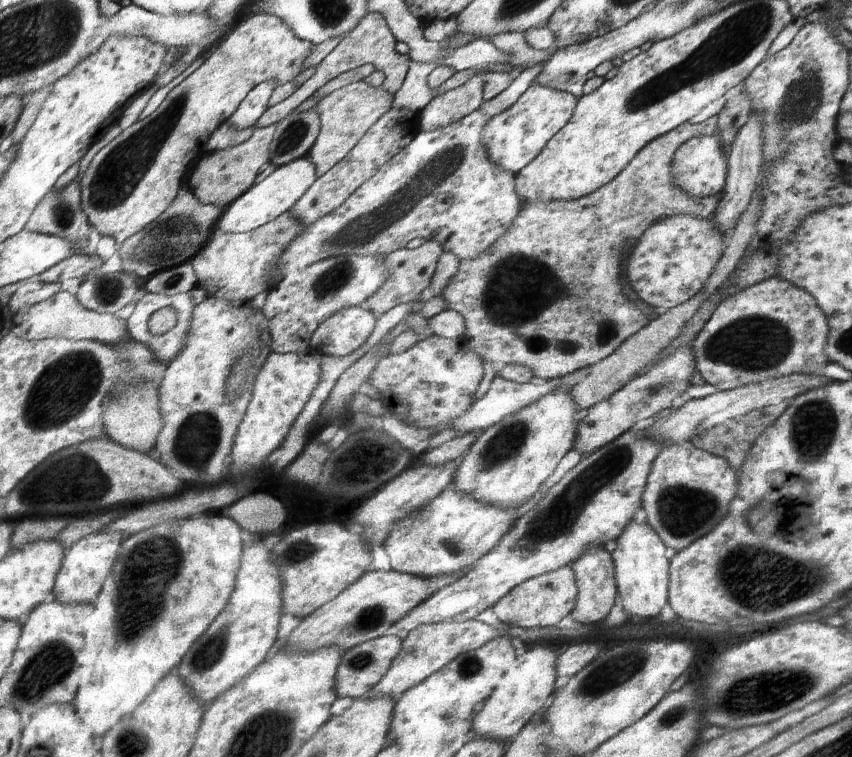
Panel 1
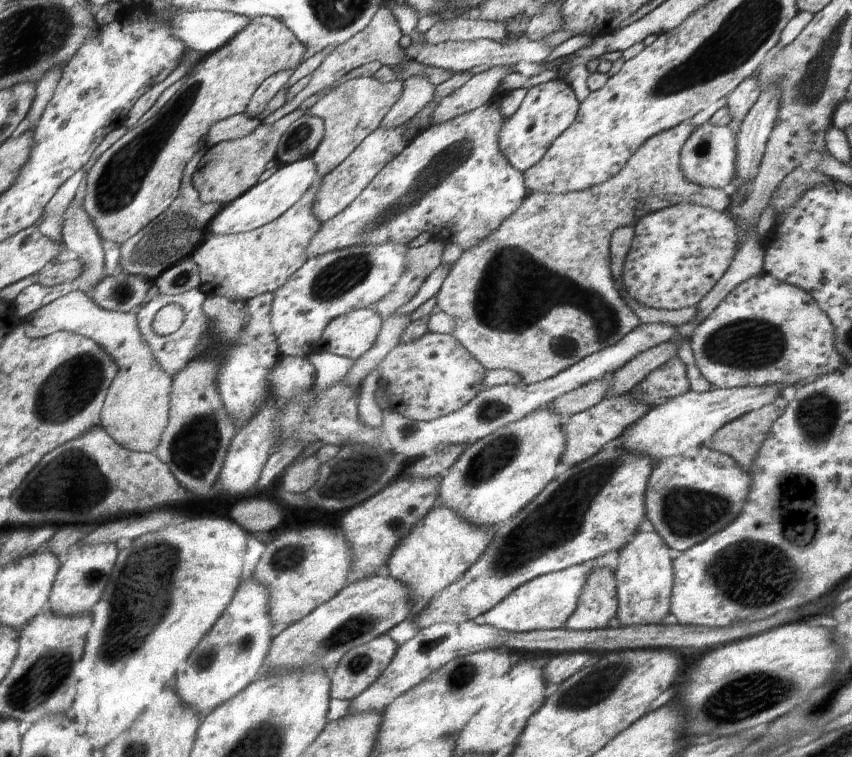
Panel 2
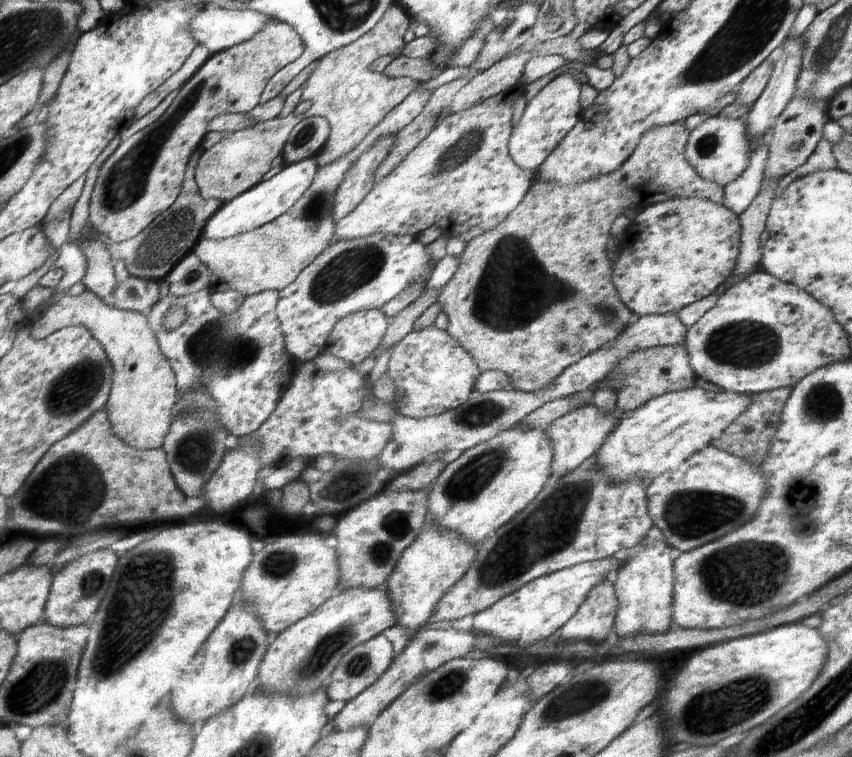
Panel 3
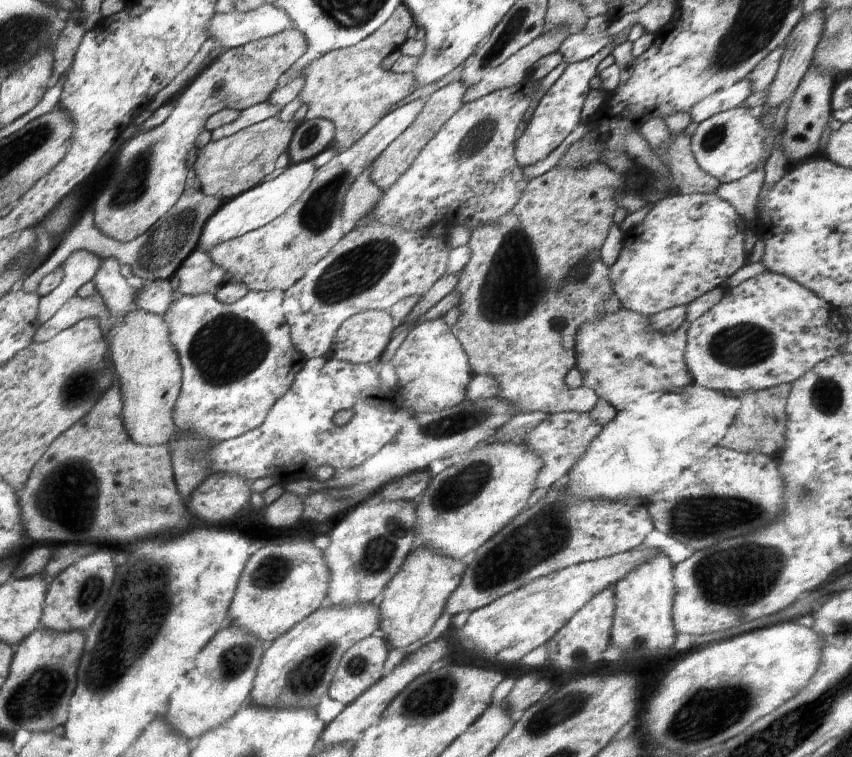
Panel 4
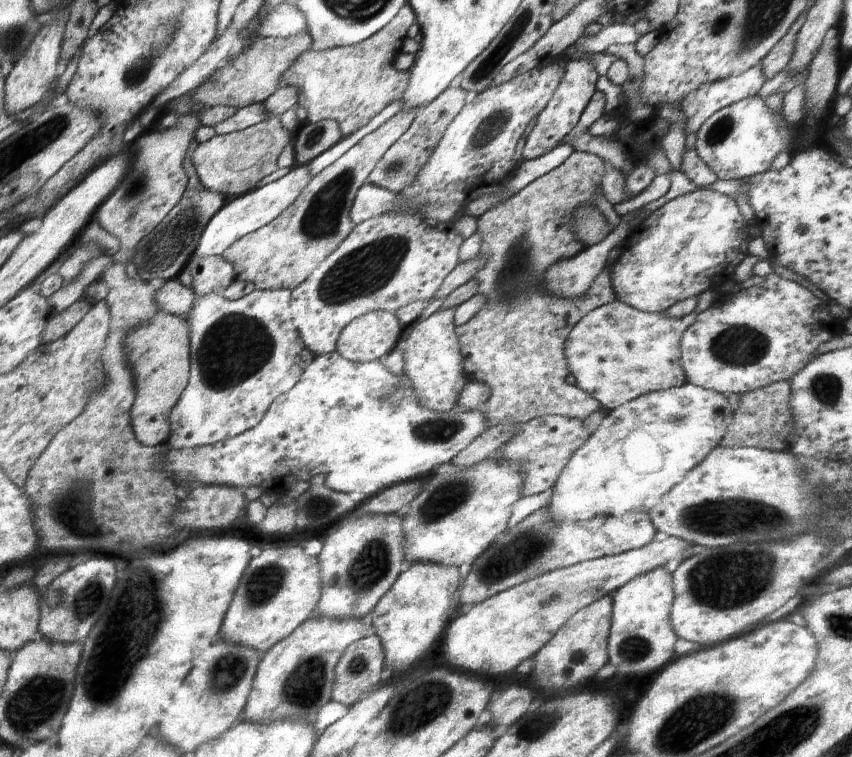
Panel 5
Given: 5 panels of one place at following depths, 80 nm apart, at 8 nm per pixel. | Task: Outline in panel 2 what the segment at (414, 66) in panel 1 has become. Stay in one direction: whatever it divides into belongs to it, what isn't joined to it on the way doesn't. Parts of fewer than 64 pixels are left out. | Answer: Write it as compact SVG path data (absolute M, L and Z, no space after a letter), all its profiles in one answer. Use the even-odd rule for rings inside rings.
M424 72L410 76L405 82L403 96L388 112L380 124L382 128L396 128L414 119L424 106L428 106L434 98L435 86L424 77Z

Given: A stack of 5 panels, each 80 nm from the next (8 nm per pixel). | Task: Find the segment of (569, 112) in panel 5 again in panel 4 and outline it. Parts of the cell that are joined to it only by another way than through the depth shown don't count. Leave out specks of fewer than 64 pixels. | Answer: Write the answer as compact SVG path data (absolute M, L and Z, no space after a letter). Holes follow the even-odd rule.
M631 27L624 28L619 34L614 36L614 40L610 40L600 52L591 58L582 60L581 62L574 62L568 64L564 74L552 84L552 87L542 96L536 110L535 115L530 118L528 122L527 131L524 132L517 145L516 157L519 160L520 167L532 166L540 160L544 160L553 150L555 150L566 137L578 127L580 122L580 116L584 102L586 102L586 96L588 92L592 91L590 88L590 80L599 75L598 67L600 62L611 55L612 50L616 46L620 46L626 38L626 34L629 34Z

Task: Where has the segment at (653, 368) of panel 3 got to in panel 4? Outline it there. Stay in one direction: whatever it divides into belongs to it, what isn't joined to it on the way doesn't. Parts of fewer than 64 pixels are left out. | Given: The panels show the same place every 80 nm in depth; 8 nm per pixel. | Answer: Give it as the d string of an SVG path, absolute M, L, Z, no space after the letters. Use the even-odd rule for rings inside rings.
M621 307L618 312L608 312L604 316L598 316L596 320L580 328L576 336L578 363L575 366L583 370L586 377L585 386L591 389L598 398L612 404L616 411L627 408L630 402L635 402L652 392L672 392L672 390L686 388L693 384L692 376L684 364L687 330L690 325L690 322L684 320L676 332L672 330L670 334L662 334L650 324L650 316L637 314Z

